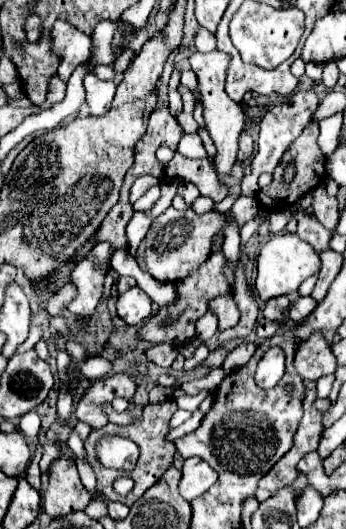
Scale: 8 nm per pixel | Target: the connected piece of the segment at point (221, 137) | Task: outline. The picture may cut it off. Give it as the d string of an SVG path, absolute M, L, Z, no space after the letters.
M195 52L191 56L191 70L197 74L197 90L199 90L199 96L201 96L201 104L203 104L203 110L205 110L205 124L207 124L207 130L217 146L217 156L215 156L215 166L217 166L217 172L219 176L225 176L231 166L235 164L235 156L237 156L237 140L239 140L239 134L243 130L243 124L245 124L245 114L241 110L241 106L237 102L233 102L227 92L225 92L225 70L229 66L229 56L223 54L223 52Z

